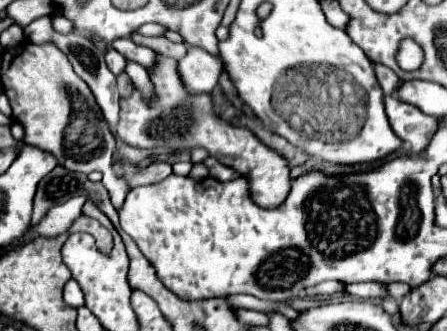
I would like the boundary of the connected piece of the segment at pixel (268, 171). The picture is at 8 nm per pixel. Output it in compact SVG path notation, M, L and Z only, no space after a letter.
M157 54L155 68L151 68L149 76L157 96L153 102L147 104L143 94L135 88L131 96L119 100L121 112L119 112L119 128L115 136L121 142L135 148L165 146L169 150L191 150L201 146L221 164L235 168L239 174L249 174L251 194L259 206L263 204L263 208L275 208L287 198L291 188L287 160L269 146L265 146L251 130L237 128L221 120L213 110L211 94L187 92L187 88L183 88L183 80L179 80L177 60Z

